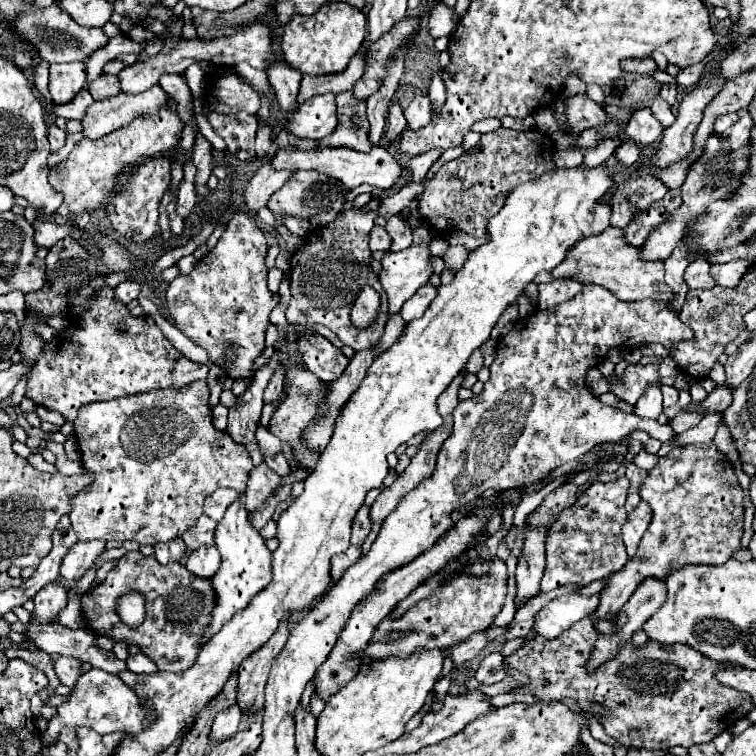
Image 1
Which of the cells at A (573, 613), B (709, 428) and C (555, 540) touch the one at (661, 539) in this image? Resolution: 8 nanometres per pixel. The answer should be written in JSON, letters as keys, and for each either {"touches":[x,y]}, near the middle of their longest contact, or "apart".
{"A":{"touches":[597,605]},"B":{"touches":[683,445]},"C":{"touches":[619,570]}}

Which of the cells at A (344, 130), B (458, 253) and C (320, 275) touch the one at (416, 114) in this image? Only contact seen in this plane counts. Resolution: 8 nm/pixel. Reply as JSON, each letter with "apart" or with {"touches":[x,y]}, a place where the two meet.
{"A":"apart","B":"apart","C":"apart"}

